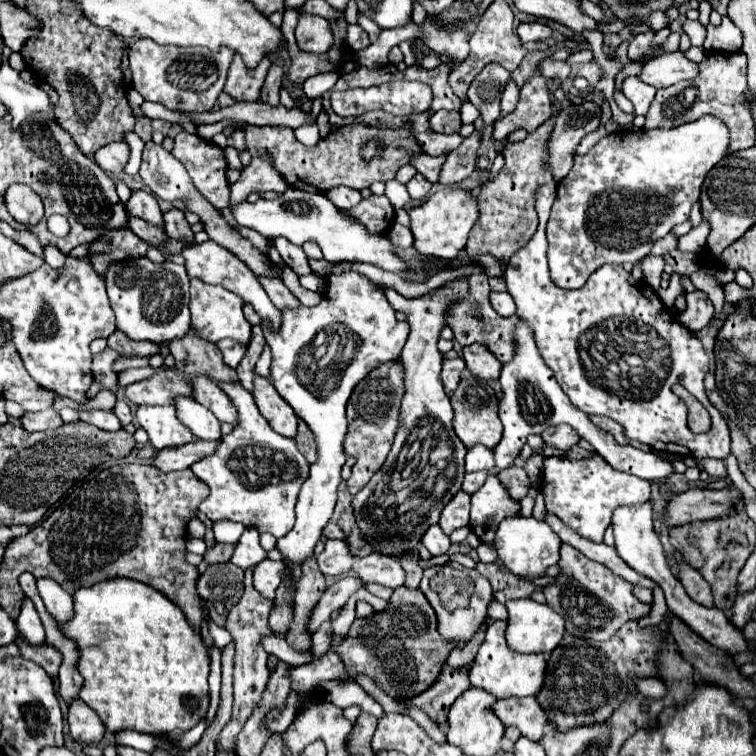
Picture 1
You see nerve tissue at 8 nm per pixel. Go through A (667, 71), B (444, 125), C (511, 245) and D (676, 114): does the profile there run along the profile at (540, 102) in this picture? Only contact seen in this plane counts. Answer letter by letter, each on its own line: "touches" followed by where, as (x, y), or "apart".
A: apart
B: apart
C: touches (540, 125)
D: apart

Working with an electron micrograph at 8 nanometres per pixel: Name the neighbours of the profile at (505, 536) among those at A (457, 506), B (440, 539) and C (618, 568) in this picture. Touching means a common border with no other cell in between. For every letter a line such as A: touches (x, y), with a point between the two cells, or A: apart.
A: apart
B: apart
C: touches (552, 529)

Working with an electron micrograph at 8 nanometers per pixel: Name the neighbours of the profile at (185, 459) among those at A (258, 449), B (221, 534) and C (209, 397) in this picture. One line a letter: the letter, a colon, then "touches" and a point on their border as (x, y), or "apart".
A: touches (205, 455)
B: apart
C: apart

